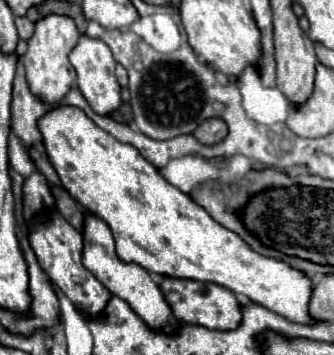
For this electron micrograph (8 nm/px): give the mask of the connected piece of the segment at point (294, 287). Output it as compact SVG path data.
M74 106L54 108L52 112L48 112L38 120L38 128L42 132L50 162L62 180L62 186L70 192L70 196L76 202L80 202L84 208L88 208L92 214L96 214L110 226L120 260L138 264L144 270L158 276L220 284L236 294L248 296L254 304L260 304L284 316L290 322L298 322L298 324L316 322L308 312L308 302L310 302L314 284L304 272L292 268L290 264L278 258L270 258L254 252L236 232L218 224L188 194L180 192L176 186L166 182L162 174L156 170L156 166L152 166L134 146L122 144L116 138L112 138L106 130L100 130L80 108L74 108Z

